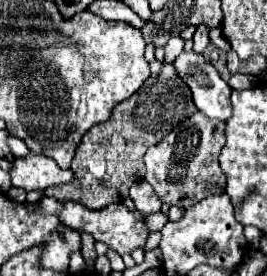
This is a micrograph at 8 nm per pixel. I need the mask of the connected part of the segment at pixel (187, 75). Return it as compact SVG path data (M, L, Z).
M195 50L181 52L173 60L173 66L177 76L181 76L181 80L191 88L193 102L199 112L217 120L227 120L231 116L231 88L221 80L203 54Z

